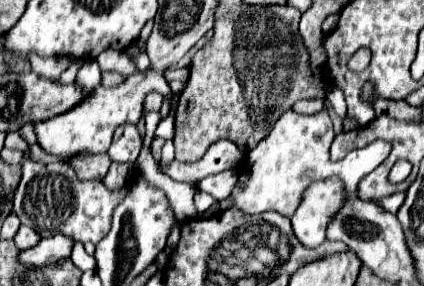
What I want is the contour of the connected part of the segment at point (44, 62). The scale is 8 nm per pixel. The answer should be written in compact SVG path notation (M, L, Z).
M32 54L30 56L30 64L32 64L32 72L36 72L38 76L56 80L64 72L64 68L70 66L70 60L66 58L66 62L64 62L64 58L58 58L58 64L56 64L54 58L40 58L40 56Z

